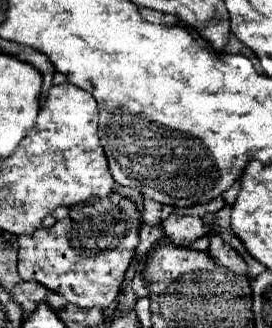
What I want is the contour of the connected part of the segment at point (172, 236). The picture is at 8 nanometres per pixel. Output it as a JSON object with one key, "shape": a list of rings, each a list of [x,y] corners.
{"shape":[[[171,213],[163,221],[163,229],[165,229],[165,235],[169,237],[169,241],[179,245],[179,247],[187,245],[187,243],[191,243],[197,237],[203,237],[207,233],[207,227],[205,227],[201,217],[179,215],[179,213]]]}

